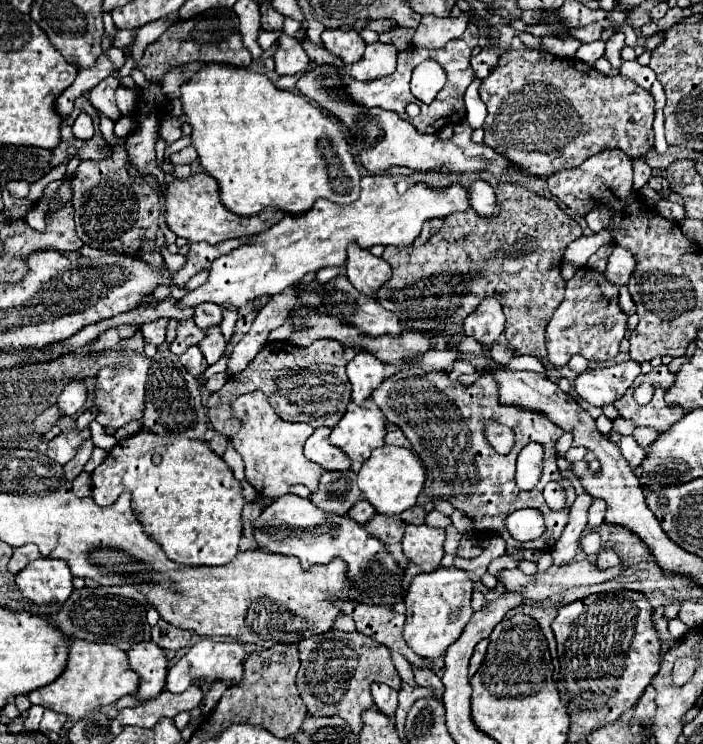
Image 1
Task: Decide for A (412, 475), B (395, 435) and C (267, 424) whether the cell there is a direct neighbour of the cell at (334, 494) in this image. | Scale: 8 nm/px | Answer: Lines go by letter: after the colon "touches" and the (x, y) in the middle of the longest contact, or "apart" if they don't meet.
A: touches (358, 485)
B: apart
C: touches (318, 483)

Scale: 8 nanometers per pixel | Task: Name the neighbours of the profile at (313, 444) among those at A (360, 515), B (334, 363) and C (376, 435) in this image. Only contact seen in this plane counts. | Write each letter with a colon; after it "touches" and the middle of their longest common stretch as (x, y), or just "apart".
A: apart
B: touches (323, 426)
C: touches (340, 449)

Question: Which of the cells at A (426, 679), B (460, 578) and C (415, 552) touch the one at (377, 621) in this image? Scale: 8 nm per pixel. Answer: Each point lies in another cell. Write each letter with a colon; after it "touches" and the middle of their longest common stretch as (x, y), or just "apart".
A: touches (419, 665)
B: touches (410, 647)
C: apart

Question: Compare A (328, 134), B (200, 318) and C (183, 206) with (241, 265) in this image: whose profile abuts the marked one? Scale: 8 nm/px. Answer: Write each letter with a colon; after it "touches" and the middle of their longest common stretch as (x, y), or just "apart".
A: touches (330, 201)
B: touches (206, 302)
C: touches (268, 229)

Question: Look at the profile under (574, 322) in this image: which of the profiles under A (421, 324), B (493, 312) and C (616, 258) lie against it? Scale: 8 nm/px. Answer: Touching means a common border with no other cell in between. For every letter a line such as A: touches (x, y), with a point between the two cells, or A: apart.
A: touches (548, 322)
B: apart
C: touches (609, 281)

